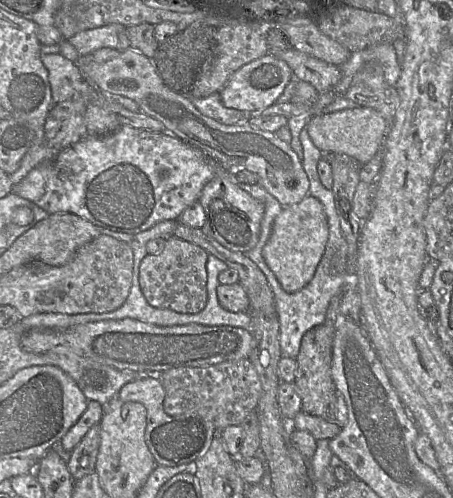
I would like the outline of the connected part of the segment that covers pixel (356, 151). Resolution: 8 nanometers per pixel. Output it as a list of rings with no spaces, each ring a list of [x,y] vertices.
[[[360,106],[315,115],[307,123],[306,129],[314,145],[323,153],[344,153],[365,165],[384,146],[389,122],[376,110]]]

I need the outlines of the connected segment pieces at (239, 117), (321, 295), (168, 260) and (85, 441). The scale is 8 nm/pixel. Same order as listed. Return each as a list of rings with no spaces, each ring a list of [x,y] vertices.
[[[213,93],[204,98],[186,96],[195,108],[203,115],[222,124],[235,125],[248,123],[250,112],[227,108],[223,105],[219,93]]]
[[[259,182],[256,184],[238,183],[238,186],[265,205],[258,242],[255,247],[246,252],[245,255],[263,272],[273,292],[280,325],[280,347],[282,356],[296,359],[299,354],[303,335],[313,327],[324,323],[331,299],[341,295],[347,285],[354,285],[356,287],[356,264],[355,267],[353,267],[351,261],[350,268],[346,268],[348,245],[341,232],[337,216],[335,212],[332,212],[332,217],[328,217],[327,220],[329,236],[325,251],[315,270],[313,278],[301,290],[295,293],[286,292],[262,256],[262,250],[270,237],[274,220],[282,212],[284,206],[269,194]]]
[[[169,236],[163,250],[158,254],[147,254],[139,266],[139,285],[147,302],[158,309],[169,309],[178,313],[196,314],[207,304],[208,253],[189,242]]]
[[[97,424],[88,430],[79,444],[70,452],[66,465],[74,481],[95,472],[99,445],[100,427]]]

